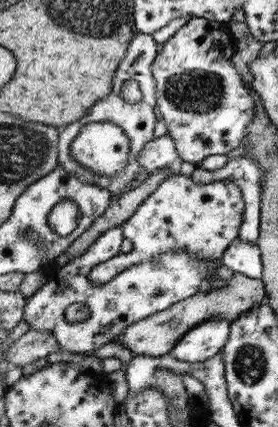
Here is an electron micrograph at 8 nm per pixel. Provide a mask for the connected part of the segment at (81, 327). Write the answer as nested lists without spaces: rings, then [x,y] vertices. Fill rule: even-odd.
[[[107,230],[82,256],[58,267],[58,270],[48,277],[46,288],[40,289],[28,299],[25,320],[30,324],[30,328],[50,330],[58,344],[67,351],[75,354],[90,352],[104,344],[117,342],[119,335],[132,323],[167,310],[173,304],[200,292],[204,278],[213,267],[213,262],[205,262],[185,250],[173,250],[129,266],[104,285],[95,285],[88,279],[94,266],[112,259],[120,250],[121,238],[117,236],[117,232]],[[74,302],[87,304],[90,316],[80,322],[70,323],[64,318],[64,312]]]

